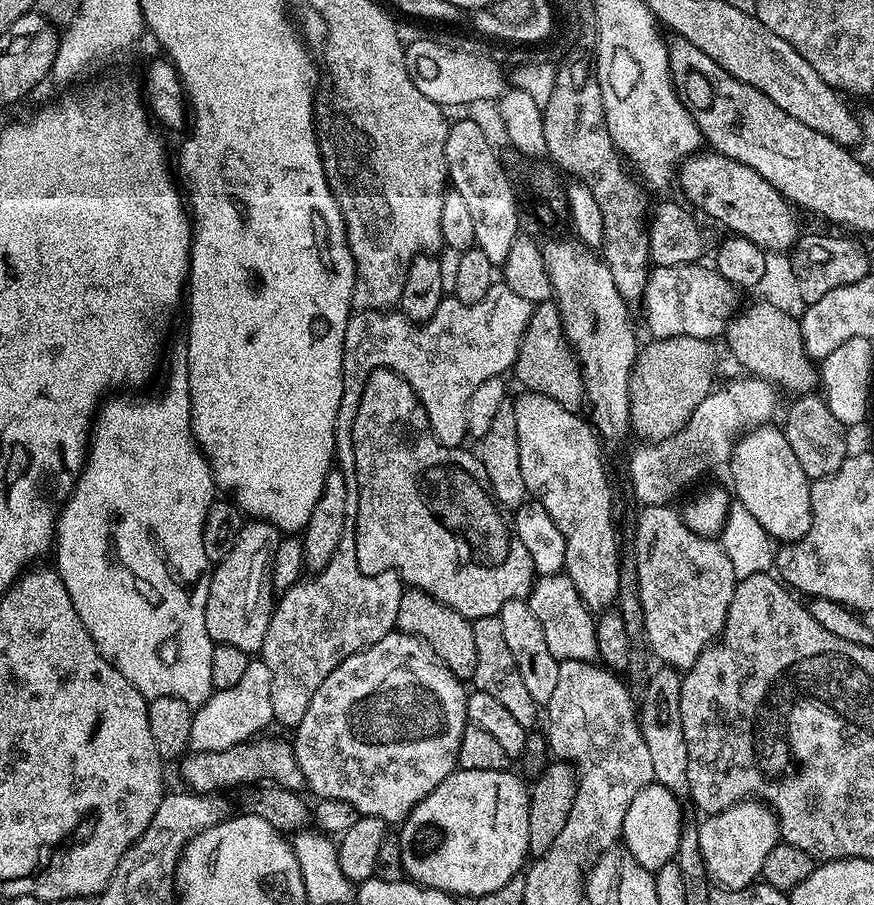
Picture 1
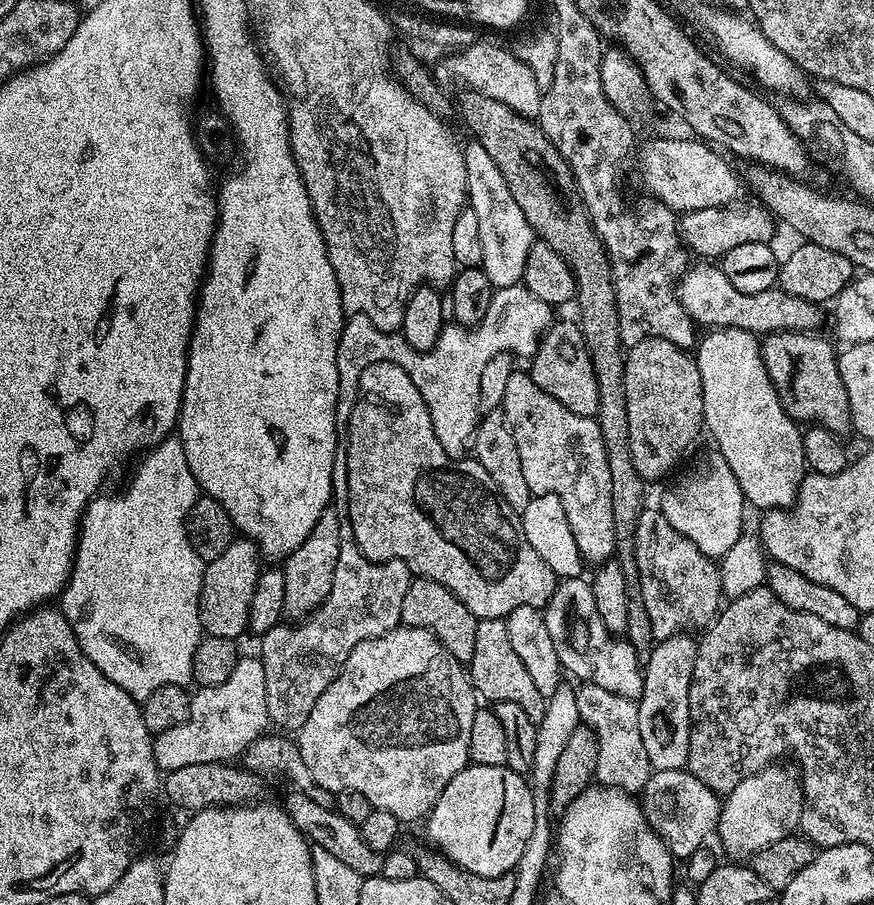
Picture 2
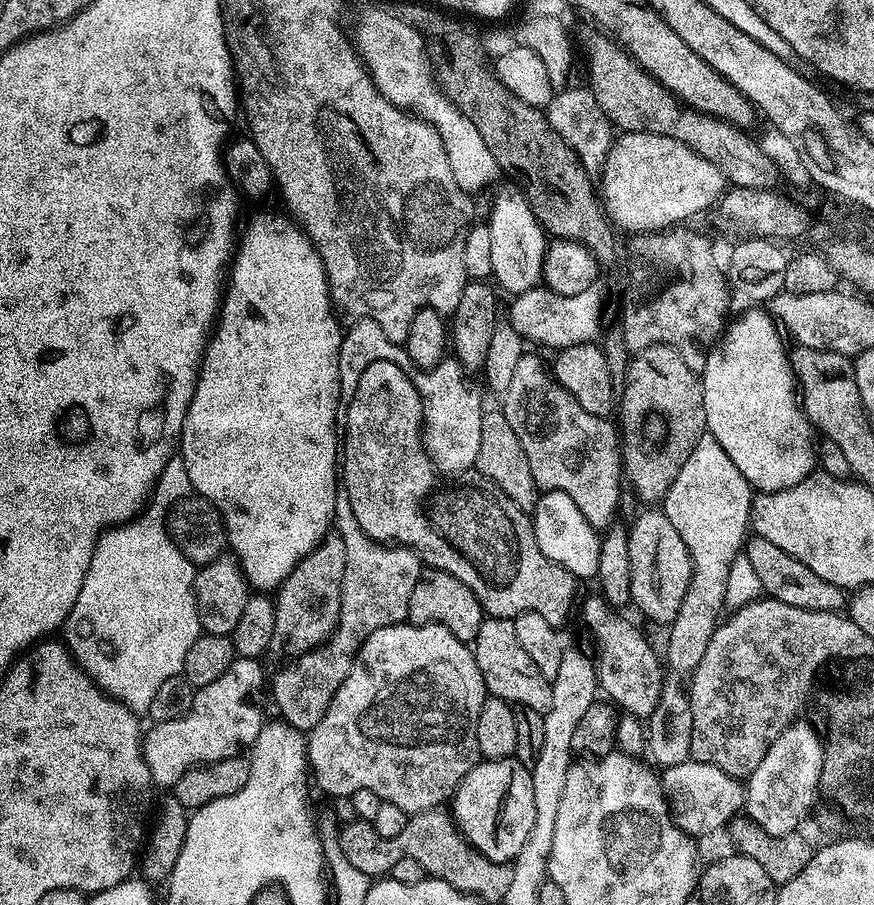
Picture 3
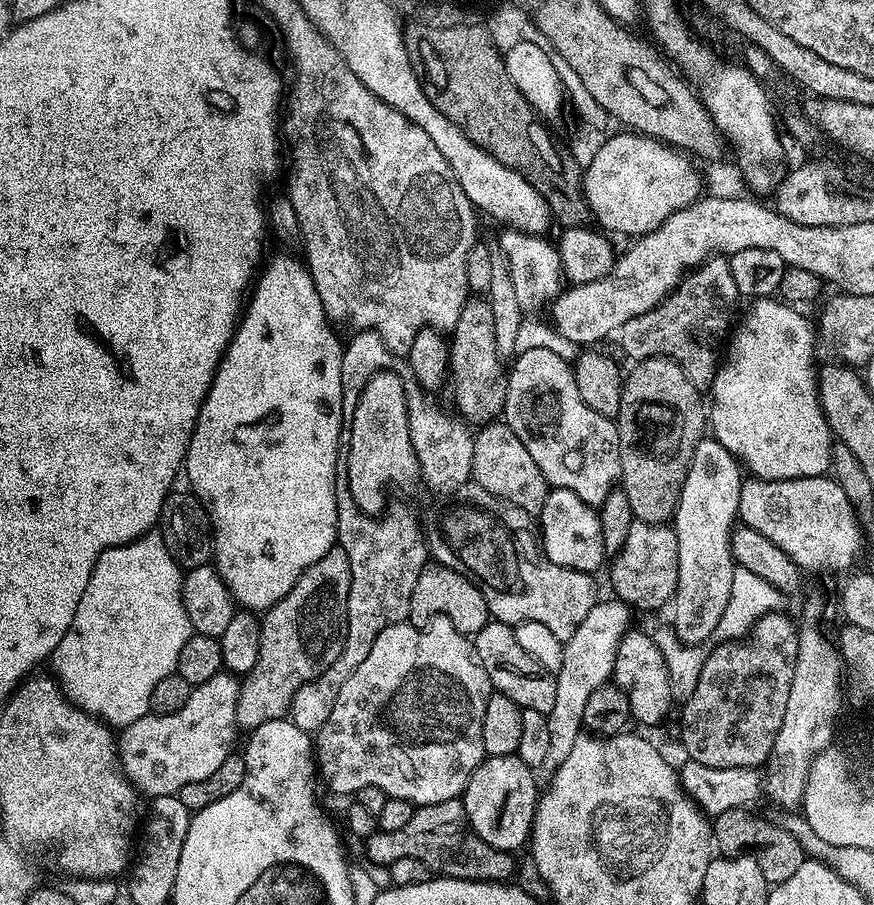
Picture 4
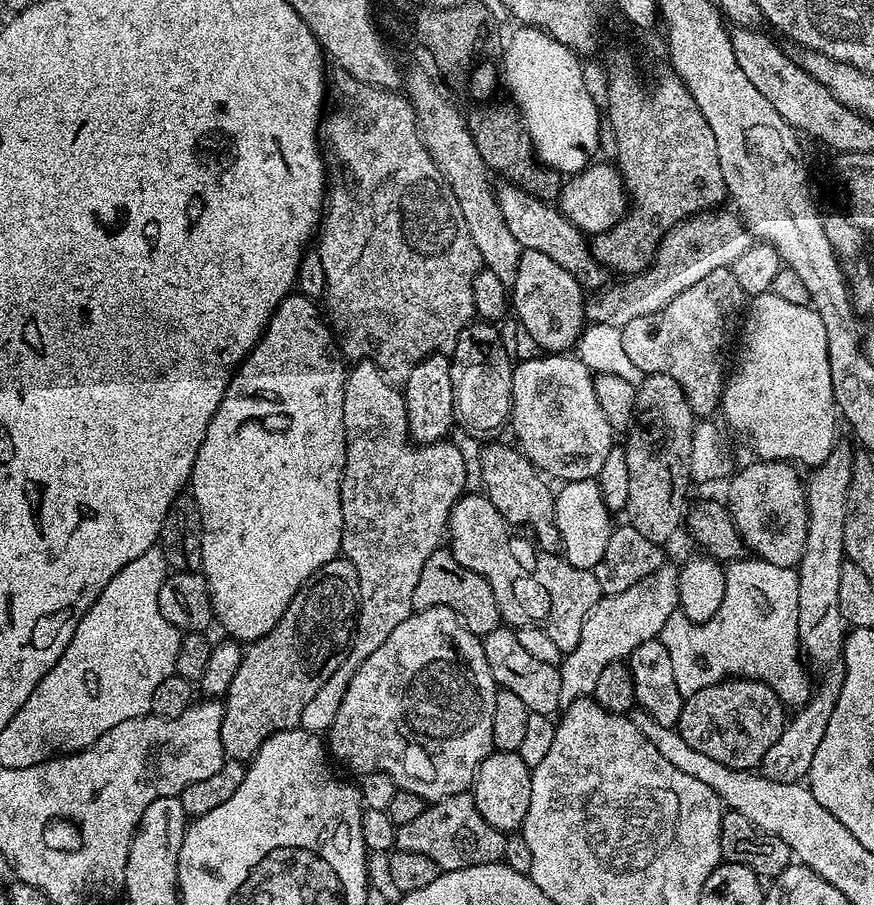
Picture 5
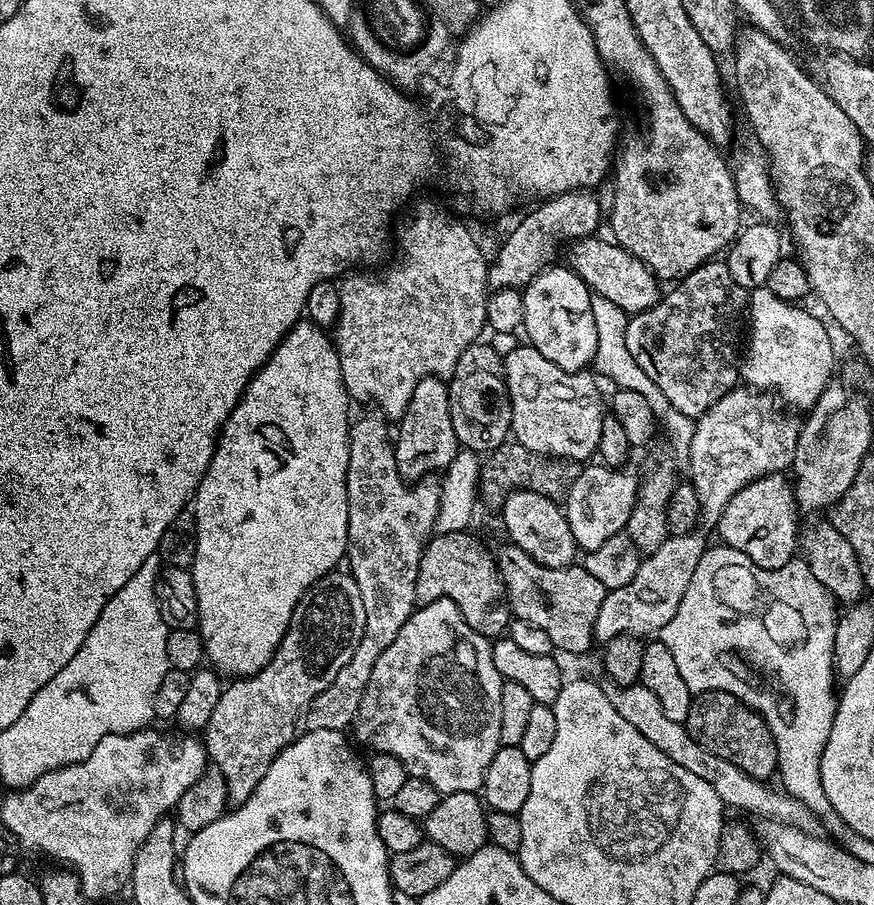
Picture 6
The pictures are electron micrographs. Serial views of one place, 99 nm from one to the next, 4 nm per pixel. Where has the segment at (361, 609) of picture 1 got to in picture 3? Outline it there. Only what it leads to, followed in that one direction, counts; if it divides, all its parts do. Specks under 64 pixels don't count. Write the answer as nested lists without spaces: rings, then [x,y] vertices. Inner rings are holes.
[[[342,486],[337,487],[334,510],[335,535],[340,536],[346,545],[340,621],[327,644],[321,644],[304,656],[295,657],[272,682],[272,700],[280,711],[277,712],[279,719],[305,734],[318,726],[322,714],[326,714],[332,696],[338,686],[342,686],[346,674],[350,674],[354,658],[366,638],[370,638],[374,630],[403,624],[408,620],[410,593],[414,591],[414,582],[418,582],[422,571],[422,561],[413,549],[381,542],[365,534],[350,510],[348,495]]]

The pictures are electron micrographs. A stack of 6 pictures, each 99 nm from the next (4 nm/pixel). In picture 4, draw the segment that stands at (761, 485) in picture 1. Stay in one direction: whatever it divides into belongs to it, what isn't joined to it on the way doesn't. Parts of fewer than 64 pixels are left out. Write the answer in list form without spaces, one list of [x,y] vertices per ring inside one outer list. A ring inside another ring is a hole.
[[[756,298],[751,301],[752,309],[749,310],[748,313],[744,316],[744,321],[737,323],[735,325],[734,331],[731,333],[730,339],[727,341],[728,344],[728,364],[721,363],[719,367],[716,369],[716,377],[712,379],[712,383],[710,385],[710,393],[712,392],[712,404],[710,400],[710,432],[711,435],[714,437],[715,440],[718,441],[722,446],[729,451],[729,454],[734,456],[736,460],[739,461],[741,465],[745,469],[749,468],[751,475],[753,477],[762,479],[762,480],[789,480],[790,478],[802,478],[803,476],[823,476],[825,473],[829,471],[832,467],[832,446],[834,443],[834,437],[832,435],[832,431],[830,430],[830,426],[826,418],[824,417],[824,411],[822,410],[822,406],[820,405],[820,389],[818,387],[818,372],[817,369],[814,367],[812,369],[812,363],[816,360],[816,336],[817,333],[814,331],[812,333],[812,328],[808,325],[808,320],[806,317],[803,316],[803,311],[797,310],[793,305],[779,299],[779,298]]]

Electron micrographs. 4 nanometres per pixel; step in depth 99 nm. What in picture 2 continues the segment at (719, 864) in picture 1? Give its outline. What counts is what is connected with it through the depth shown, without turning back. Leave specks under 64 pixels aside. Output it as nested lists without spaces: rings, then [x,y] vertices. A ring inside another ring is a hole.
[[[777,762],[758,774],[750,774],[750,778],[738,782],[738,786],[723,797],[716,832],[729,861],[747,861],[758,850],[793,835],[799,829],[804,789],[800,787],[799,775],[784,766]]]

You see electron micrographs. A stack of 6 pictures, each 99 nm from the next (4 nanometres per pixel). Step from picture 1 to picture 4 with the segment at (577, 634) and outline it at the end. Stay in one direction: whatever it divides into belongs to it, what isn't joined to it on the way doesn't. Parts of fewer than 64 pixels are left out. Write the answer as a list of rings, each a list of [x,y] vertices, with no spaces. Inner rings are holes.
[[[629,630],[618,648],[616,661],[612,667],[615,684],[630,698],[632,720],[640,724],[660,724],[674,707],[670,690],[670,674],[666,668],[666,658],[658,650],[655,639],[644,632]]]

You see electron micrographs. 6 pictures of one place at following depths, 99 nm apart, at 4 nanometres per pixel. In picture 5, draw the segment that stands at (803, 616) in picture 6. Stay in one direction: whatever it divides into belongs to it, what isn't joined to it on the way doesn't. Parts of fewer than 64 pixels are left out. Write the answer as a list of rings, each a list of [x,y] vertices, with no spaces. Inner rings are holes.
[[[759,558],[733,560],[724,568],[725,597],[717,613],[704,623],[692,623],[683,614],[671,616],[658,639],[670,654],[674,669],[674,683],[684,697],[693,696],[711,684],[719,684],[725,678],[761,680],[778,694],[781,705],[807,704],[810,695],[808,672],[801,659],[800,635],[798,634],[798,582],[796,568],[774,566]]]

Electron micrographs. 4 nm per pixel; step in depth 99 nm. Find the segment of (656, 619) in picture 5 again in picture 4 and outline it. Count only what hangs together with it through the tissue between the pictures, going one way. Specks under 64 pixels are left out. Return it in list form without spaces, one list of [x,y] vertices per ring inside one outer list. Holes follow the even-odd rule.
[[[601,599],[592,607],[590,614],[586,614],[582,626],[578,626],[578,630],[574,630],[572,637],[564,641],[562,670],[554,674],[558,694],[554,701],[554,710],[546,713],[550,726],[550,750],[546,753],[545,769],[554,770],[564,762],[577,736],[581,735],[586,702],[590,694],[594,694],[594,690],[609,683],[618,648],[624,635],[630,630],[631,624],[628,623],[632,620],[632,613],[634,613],[633,609],[623,600]]]

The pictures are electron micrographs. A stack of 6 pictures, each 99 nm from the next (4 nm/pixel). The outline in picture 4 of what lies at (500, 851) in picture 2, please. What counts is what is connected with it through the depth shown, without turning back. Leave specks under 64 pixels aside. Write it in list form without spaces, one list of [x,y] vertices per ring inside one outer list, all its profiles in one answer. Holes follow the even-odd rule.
[[[489,756],[475,770],[470,782],[464,787],[464,809],[468,815],[468,821],[472,823],[473,830],[482,837],[490,846],[494,846],[503,852],[515,853],[529,843],[532,835],[532,820],[536,817],[536,792],[537,773],[522,762],[520,756]]]

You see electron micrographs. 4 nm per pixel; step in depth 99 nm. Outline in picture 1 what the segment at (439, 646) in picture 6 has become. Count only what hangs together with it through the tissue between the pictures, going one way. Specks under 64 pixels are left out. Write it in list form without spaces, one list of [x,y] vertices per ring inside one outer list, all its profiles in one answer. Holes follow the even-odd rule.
[[[393,630],[386,638],[355,652],[314,690],[302,722],[294,729],[297,764],[305,776],[307,791],[322,800],[338,798],[350,802],[361,816],[382,818],[389,826],[399,825],[434,786],[458,767],[458,746],[462,746],[464,728],[470,723],[469,693],[464,688],[419,636]]]

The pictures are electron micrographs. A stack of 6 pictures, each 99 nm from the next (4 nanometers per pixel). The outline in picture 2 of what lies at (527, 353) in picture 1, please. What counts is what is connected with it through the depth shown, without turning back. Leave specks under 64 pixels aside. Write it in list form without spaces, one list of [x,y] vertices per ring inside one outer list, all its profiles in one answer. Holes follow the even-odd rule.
[[[557,319],[548,325],[536,353],[530,357],[530,375],[532,380],[550,398],[558,398],[566,410],[574,410],[574,414],[595,417],[598,410],[598,378],[594,378],[594,366],[584,345],[584,335],[580,332],[579,323]]]

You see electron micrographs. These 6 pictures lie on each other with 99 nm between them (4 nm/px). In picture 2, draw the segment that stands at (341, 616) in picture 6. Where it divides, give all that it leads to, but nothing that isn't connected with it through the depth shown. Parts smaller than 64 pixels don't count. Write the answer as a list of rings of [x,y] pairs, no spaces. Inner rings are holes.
[[[330,506],[314,522],[314,530],[306,534],[306,542],[298,546],[283,561],[282,567],[286,578],[285,617],[299,622],[311,614],[330,594],[330,586],[334,582],[334,566],[338,566],[338,554],[342,546],[342,538],[338,538],[340,519],[335,507]]]

